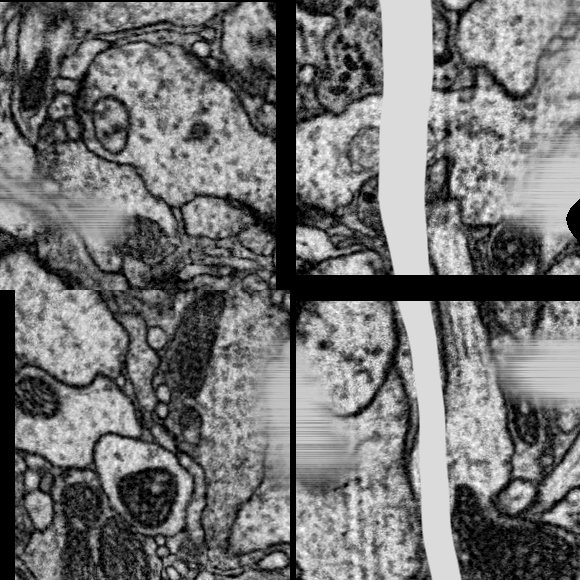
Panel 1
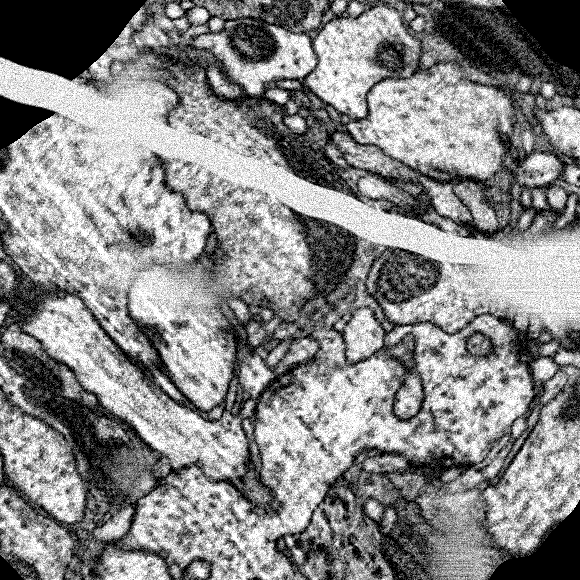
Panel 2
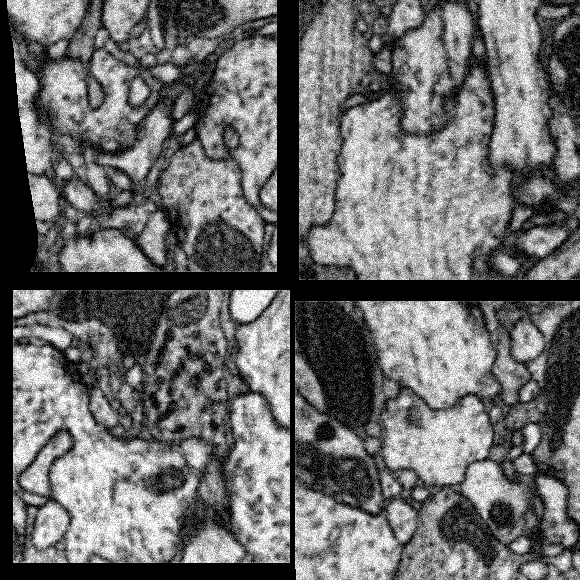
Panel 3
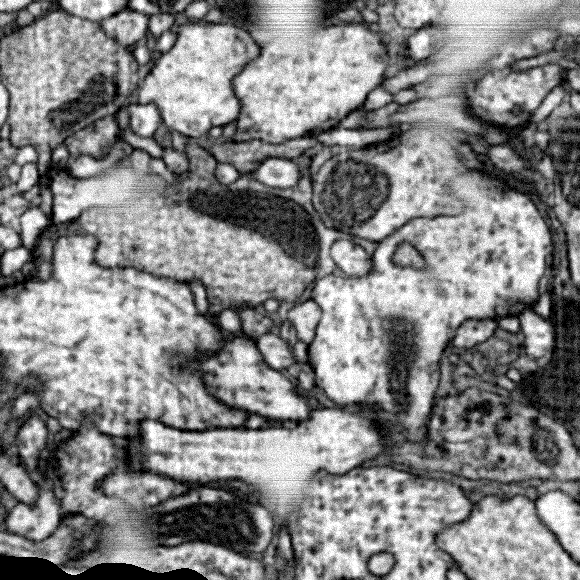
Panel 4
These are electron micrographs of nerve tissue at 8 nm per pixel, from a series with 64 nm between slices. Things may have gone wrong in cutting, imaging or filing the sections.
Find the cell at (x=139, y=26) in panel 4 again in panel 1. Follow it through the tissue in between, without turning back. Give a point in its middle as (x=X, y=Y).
(x=40, y=506)

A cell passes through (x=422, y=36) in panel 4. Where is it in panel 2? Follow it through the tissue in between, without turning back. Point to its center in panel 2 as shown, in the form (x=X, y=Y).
(x=541, y=169)

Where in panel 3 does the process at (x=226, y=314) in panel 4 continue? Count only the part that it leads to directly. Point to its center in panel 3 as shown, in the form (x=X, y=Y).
(x=382, y=62)

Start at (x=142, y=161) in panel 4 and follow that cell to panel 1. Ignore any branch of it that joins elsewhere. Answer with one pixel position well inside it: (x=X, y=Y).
(x=39, y=416)

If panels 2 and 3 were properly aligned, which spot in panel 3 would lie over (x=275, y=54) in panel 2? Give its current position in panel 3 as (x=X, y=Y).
(x=496, y=492)

